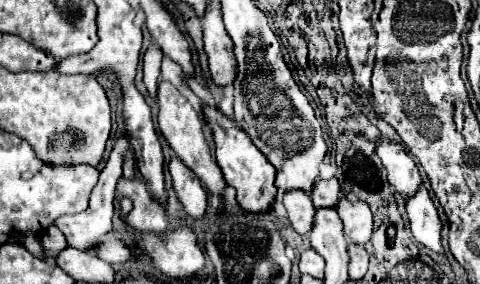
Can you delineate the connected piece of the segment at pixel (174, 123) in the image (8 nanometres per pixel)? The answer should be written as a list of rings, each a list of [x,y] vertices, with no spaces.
[[[162,81],[160,87],[158,87],[158,107],[160,107],[160,113],[158,113],[158,125],[160,125],[160,131],[162,135],[166,137],[166,141],[170,143],[170,147],[176,151],[176,155],[196,173],[196,177],[206,185],[206,189],[212,193],[212,195],[222,195],[224,189],[226,189],[226,181],[222,177],[222,171],[220,167],[216,165],[212,153],[210,153],[210,147],[206,143],[206,137],[204,137],[204,123],[200,119],[200,115],[192,109],[192,105],[180,95],[180,91],[168,83],[168,81]]]

